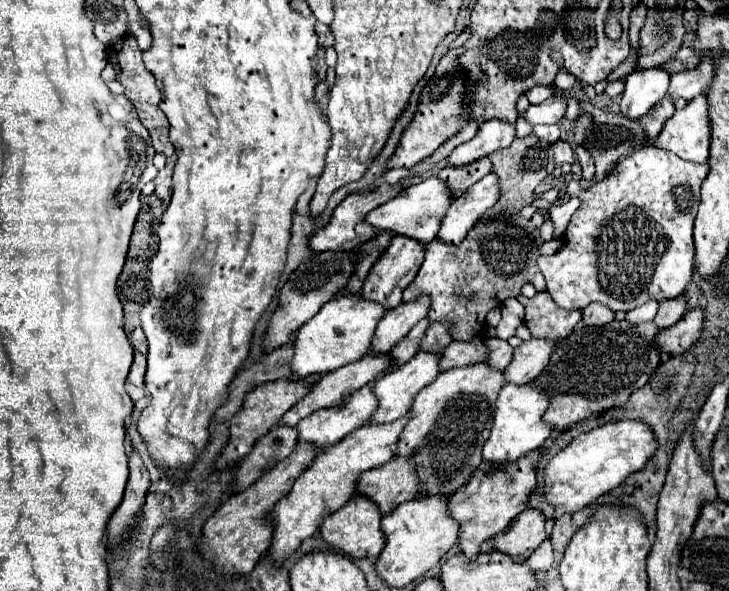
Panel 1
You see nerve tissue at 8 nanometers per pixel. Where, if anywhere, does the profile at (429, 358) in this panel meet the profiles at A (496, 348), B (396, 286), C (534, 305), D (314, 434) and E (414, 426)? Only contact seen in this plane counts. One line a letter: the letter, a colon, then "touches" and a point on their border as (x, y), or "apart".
A: apart
B: apart
C: apart
D: touches (377, 400)
E: touches (420, 390)

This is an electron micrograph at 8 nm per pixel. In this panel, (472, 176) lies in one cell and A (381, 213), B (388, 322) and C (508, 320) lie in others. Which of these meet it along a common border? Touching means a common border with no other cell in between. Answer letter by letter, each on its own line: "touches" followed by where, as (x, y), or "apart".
A: touches (447, 186)
B: apart
C: apart

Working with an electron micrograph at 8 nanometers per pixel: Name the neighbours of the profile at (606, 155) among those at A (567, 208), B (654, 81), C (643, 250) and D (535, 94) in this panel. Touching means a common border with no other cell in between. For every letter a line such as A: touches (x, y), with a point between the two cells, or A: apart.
A: apart
B: touches (629, 116)
C: touches (620, 158)
D: apart

